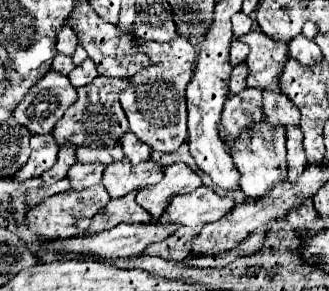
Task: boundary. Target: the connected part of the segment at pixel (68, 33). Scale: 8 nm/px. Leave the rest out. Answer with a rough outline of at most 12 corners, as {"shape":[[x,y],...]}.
{"shape":[[69,26],[57,34],[57,50],[71,56],[77,46],[77,36]]}

